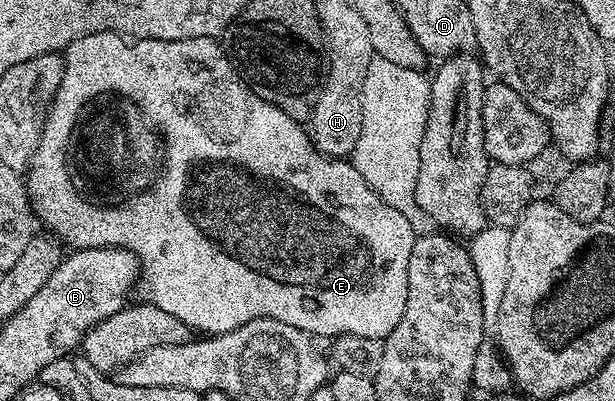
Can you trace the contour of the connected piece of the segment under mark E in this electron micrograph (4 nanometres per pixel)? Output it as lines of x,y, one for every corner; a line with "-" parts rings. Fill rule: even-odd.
94,33
85,35
68,45
63,58
63,93
57,94
55,109
50,111
47,133
41,133
37,143
37,151
33,155
33,172
31,173
31,194
34,205
39,205
41,220
47,221
50,229
57,230
57,238
64,246
77,249
124,249
139,261
140,278
137,282
137,293
144,302
161,307
168,315
173,315
185,323
188,328
199,335
228,333
258,317
277,319
281,323
289,323
289,327
297,327
305,334
316,338
334,339
342,333
353,335
369,335
370,337
388,337
401,320
405,312
405,299
409,295
409,254
413,252
413,243
417,234
409,227
409,219
401,215
401,211
389,207
365,179
361,179
361,171
351,164
350,160
327,157
312,143
308,130
298,121
294,121
281,107
273,107
261,95
257,95
243,81
243,77
229,63
222,44
209,37
193,39
134,39
121,33
-
102,89
120,89
122,93
131,93
163,129
167,129
167,173
161,175
159,185
147,193
147,197
139,197
139,201
131,201
127,209
91,209
91,205
83,205
75,193
70,193
67,173
63,173
63,145
67,145
67,133
71,129
71,117
77,116
79,105
91,97
91,93
100,93

